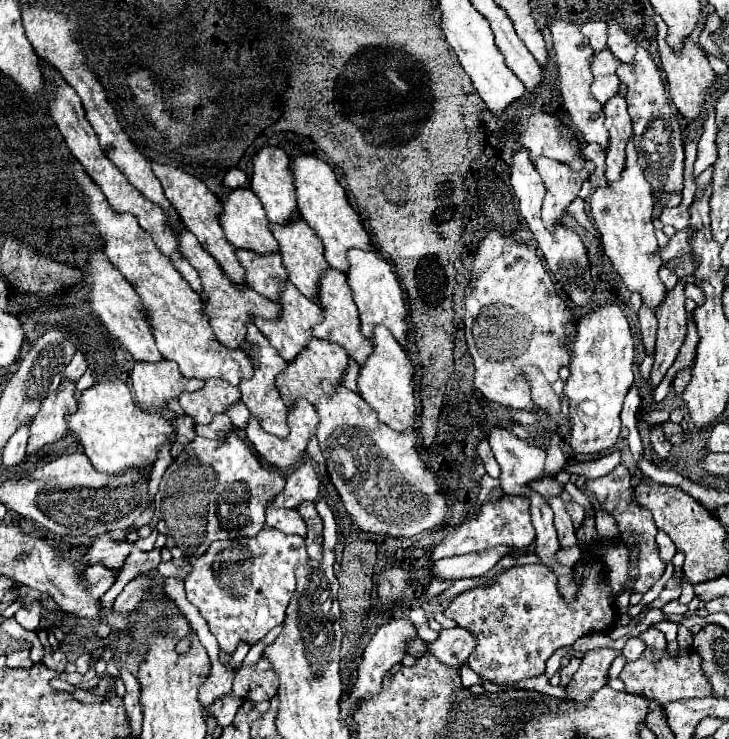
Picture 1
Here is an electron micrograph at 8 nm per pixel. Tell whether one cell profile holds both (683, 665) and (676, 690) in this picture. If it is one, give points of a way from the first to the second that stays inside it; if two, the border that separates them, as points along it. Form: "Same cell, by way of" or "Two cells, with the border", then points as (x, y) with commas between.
Same cell, by way of (675, 678)

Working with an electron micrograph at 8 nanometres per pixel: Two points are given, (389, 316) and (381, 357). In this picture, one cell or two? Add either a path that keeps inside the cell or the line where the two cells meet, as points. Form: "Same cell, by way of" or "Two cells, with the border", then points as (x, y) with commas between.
Two cells, with the border (369, 339), (371, 338), (374, 326), (382, 325), (390, 330), (403, 347), (406, 347)

